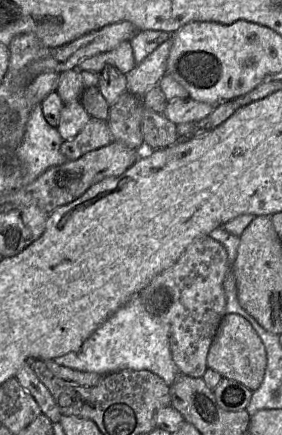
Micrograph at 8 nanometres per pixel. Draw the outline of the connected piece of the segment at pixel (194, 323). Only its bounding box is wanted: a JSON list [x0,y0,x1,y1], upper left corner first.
[139,235,229,378]

